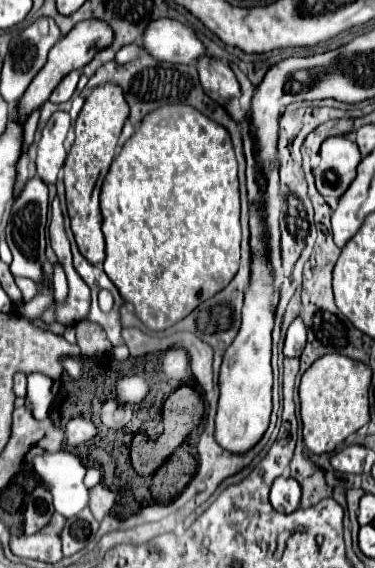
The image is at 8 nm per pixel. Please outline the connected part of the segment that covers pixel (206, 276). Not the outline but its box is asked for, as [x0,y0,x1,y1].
[100,103,240,331]

